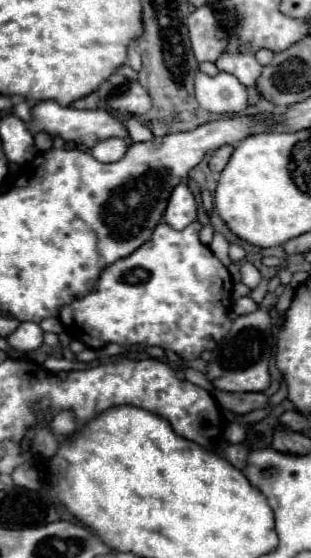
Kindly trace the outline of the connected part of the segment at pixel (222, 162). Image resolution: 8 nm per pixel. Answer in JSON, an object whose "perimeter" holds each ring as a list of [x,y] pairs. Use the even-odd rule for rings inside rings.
{"perimeter":[[[229,144],[227,146],[221,146],[221,148],[217,148],[213,152],[213,156],[209,160],[209,168],[211,168],[213,174],[219,174],[223,170],[223,166],[227,166],[227,162],[231,158],[231,152],[233,152],[233,146],[229,146]]]}

